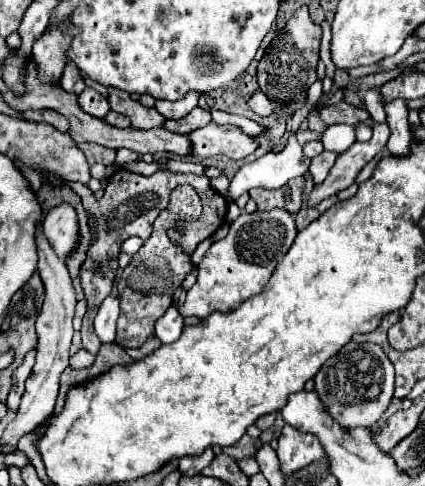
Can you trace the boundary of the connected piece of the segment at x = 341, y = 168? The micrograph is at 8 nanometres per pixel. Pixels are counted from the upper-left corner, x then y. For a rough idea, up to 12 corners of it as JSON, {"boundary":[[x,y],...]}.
{"boundary":[[371,121],[373,137],[341,153],[309,207],[349,187],[389,139],[389,125]]}

